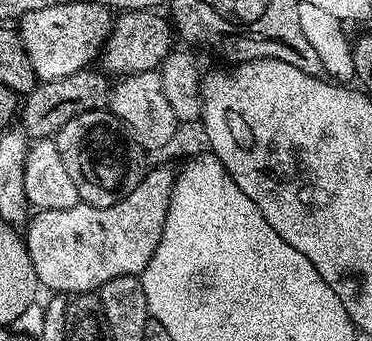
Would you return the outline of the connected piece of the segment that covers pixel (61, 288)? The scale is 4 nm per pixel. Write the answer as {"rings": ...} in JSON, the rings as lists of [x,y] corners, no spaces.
{"rings":[[[148,168],[143,182],[113,207],[80,203],[64,209],[38,210],[26,222],[25,244],[40,286],[52,289],[55,295],[91,295],[109,279],[143,274],[161,241],[176,176],[174,168]]]}

